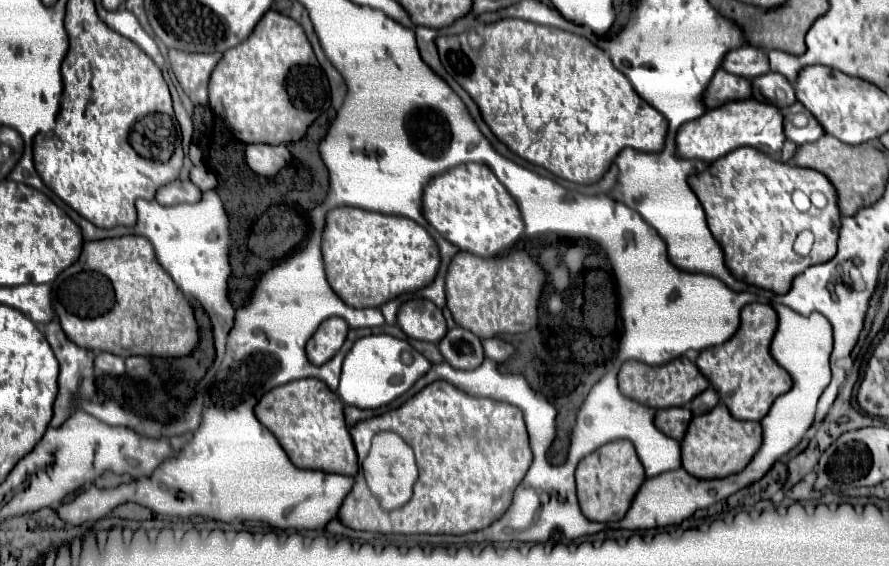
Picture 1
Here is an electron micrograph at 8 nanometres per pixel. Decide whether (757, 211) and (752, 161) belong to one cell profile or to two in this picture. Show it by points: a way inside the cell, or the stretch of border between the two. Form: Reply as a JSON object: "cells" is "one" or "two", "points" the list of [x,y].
{"cells":"one","points":[[742,188]]}

